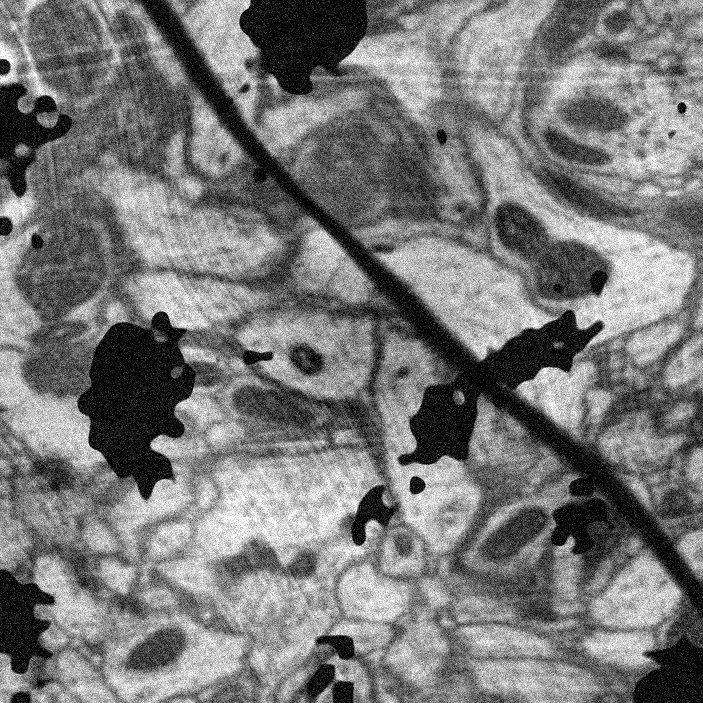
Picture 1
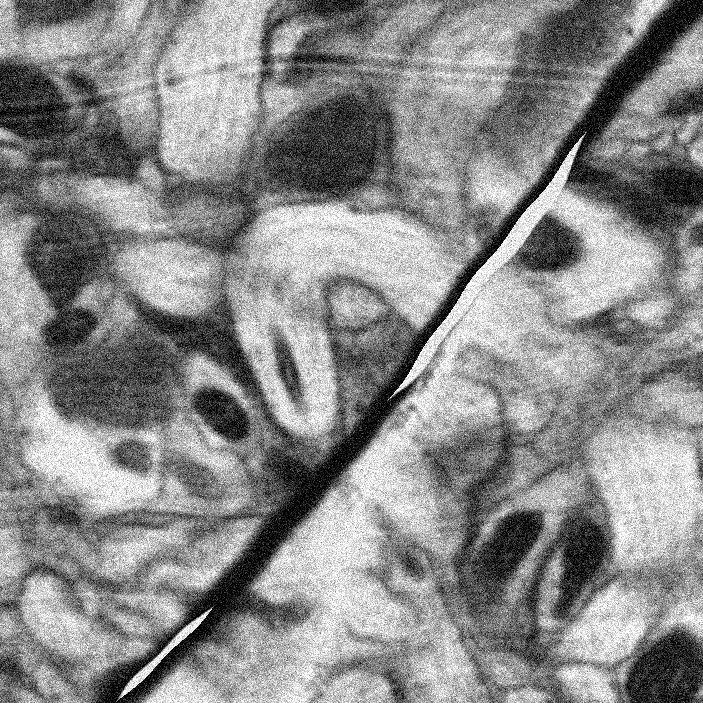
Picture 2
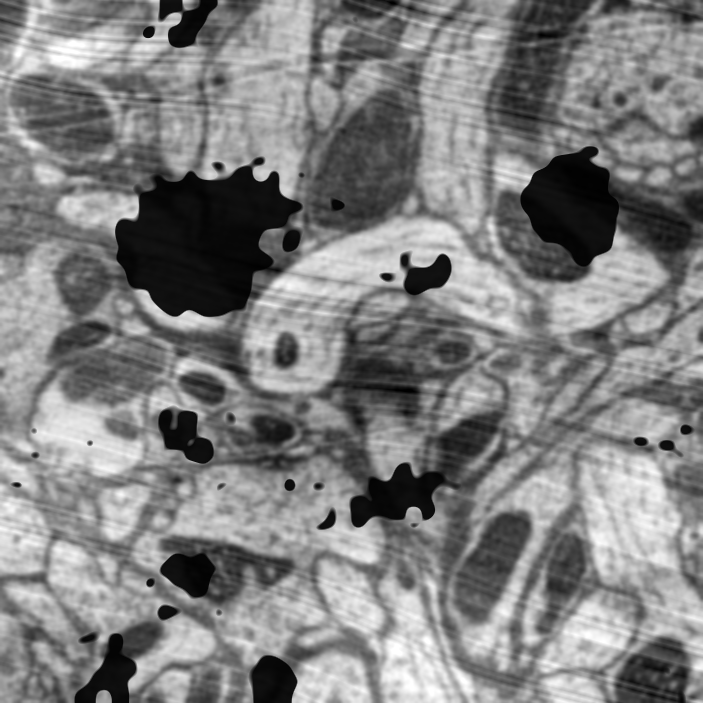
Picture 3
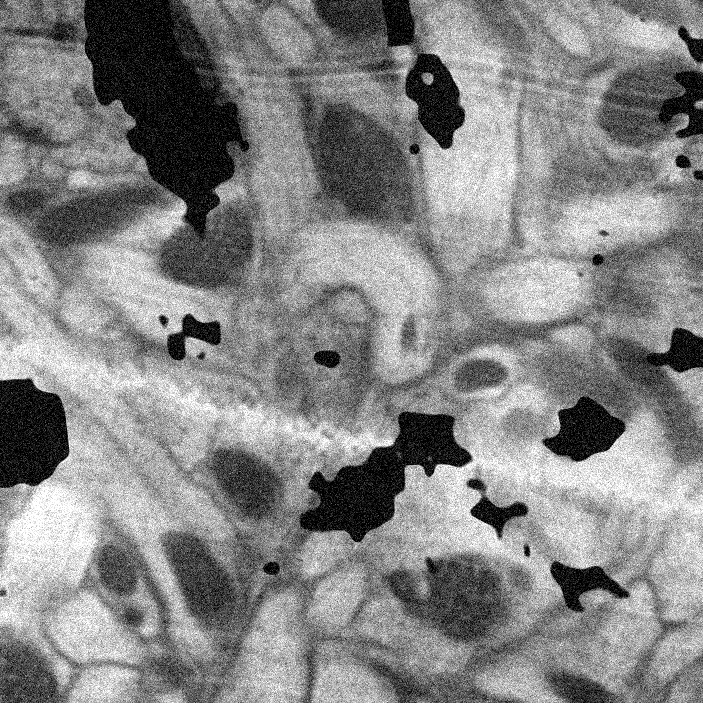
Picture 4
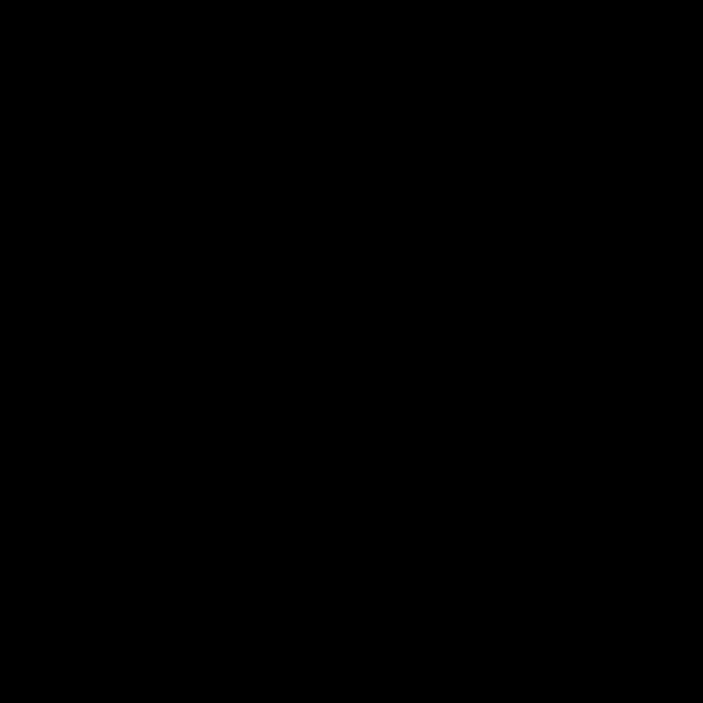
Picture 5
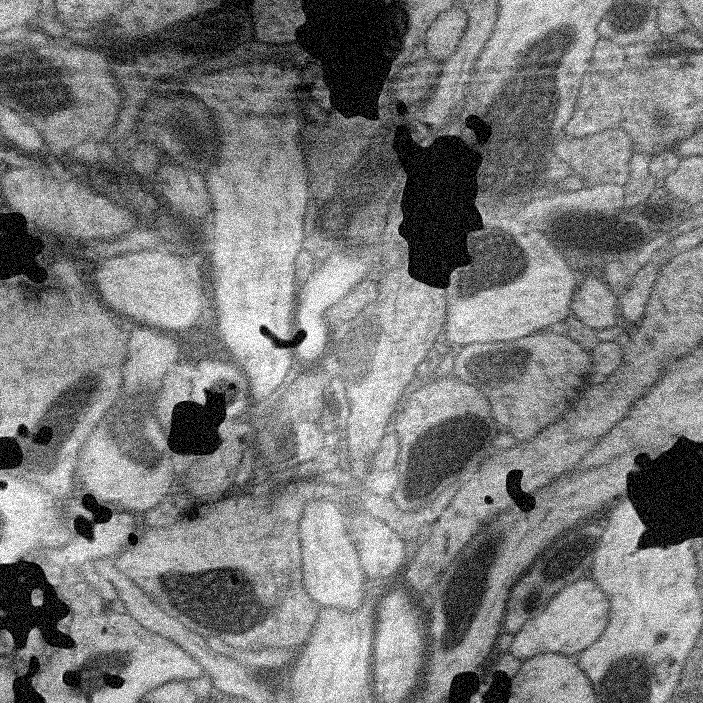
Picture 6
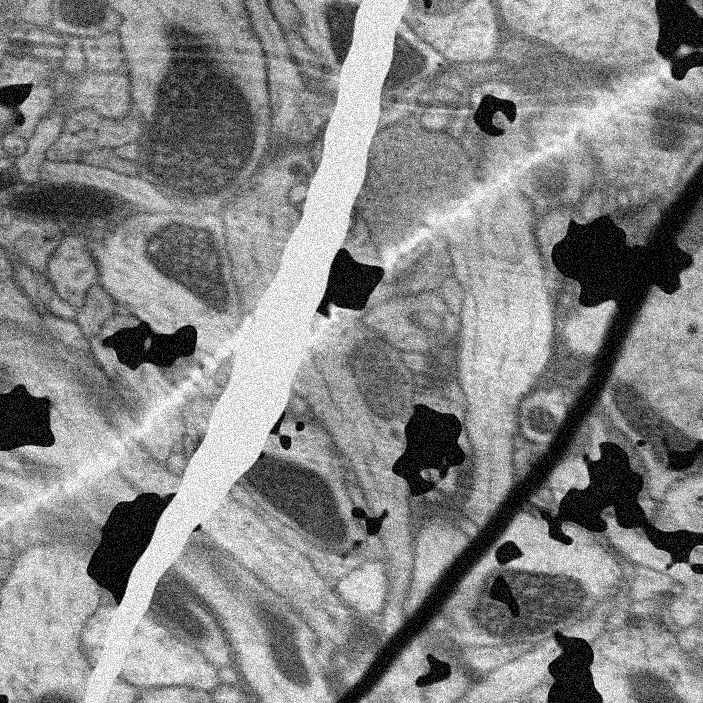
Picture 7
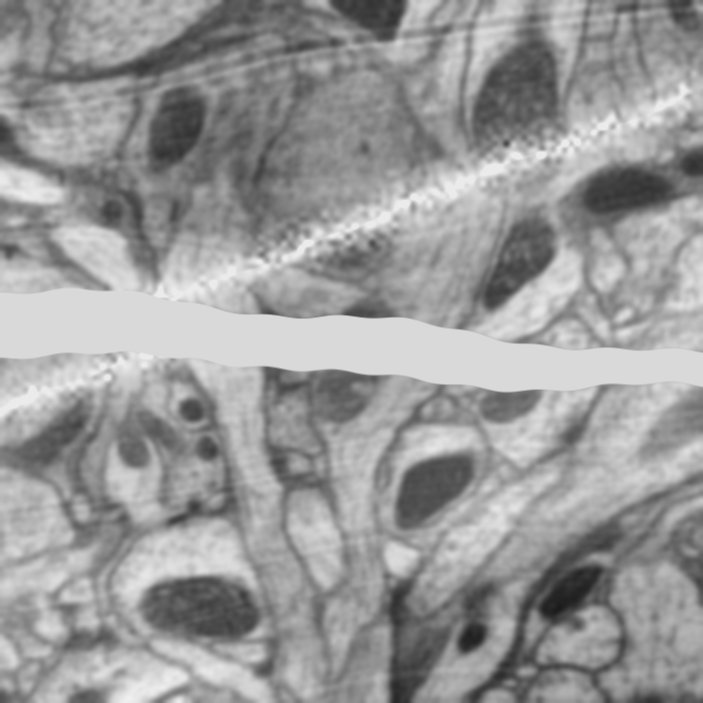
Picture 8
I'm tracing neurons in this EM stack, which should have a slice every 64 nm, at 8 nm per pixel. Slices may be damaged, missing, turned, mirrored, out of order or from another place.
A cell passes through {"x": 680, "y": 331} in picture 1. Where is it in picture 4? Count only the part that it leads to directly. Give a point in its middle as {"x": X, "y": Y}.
{"x": 80, "y": 312}

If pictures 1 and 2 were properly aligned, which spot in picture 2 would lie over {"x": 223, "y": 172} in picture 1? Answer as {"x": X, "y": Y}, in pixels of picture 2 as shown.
{"x": 197, "y": 168}

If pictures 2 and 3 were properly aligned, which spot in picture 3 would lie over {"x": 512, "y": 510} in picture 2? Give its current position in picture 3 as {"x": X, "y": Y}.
{"x": 502, "y": 511}

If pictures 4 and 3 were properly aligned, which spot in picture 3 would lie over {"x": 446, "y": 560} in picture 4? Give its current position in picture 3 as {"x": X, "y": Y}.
{"x": 224, "y": 547}

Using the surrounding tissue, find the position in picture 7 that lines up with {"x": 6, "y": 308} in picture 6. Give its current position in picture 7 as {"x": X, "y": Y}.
{"x": 694, "y": 291}

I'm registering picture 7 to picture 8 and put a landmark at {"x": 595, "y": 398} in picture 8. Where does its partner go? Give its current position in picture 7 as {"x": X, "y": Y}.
{"x": 98, "y": 361}

